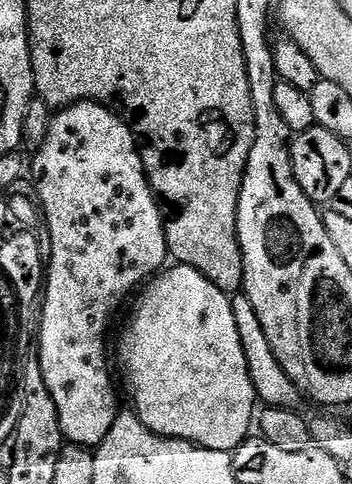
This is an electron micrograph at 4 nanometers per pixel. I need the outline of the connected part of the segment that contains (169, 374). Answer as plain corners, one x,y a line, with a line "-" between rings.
172,265
161,270
139,292
139,295
140,300
137,301
136,308
132,311
132,320
125,325
124,336
120,339
120,367
128,374
128,387
132,390
132,403
136,406
133,407
134,414
142,421
142,425
146,425
146,429
150,429
155,435
163,435
166,439
184,439
188,443
196,443
200,447
215,451
226,453
235,451
244,443
245,439
249,438
251,431
248,430
251,427
253,430
254,416
258,411
258,400
254,385
250,381
250,369
246,369
246,353
242,353
238,325
234,325
234,309
231,298
222,289
215,287
201,271
183,265

